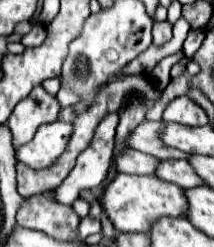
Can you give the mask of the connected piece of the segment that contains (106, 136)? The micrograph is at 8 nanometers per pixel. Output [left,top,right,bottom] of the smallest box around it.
[52,113,118,205]

